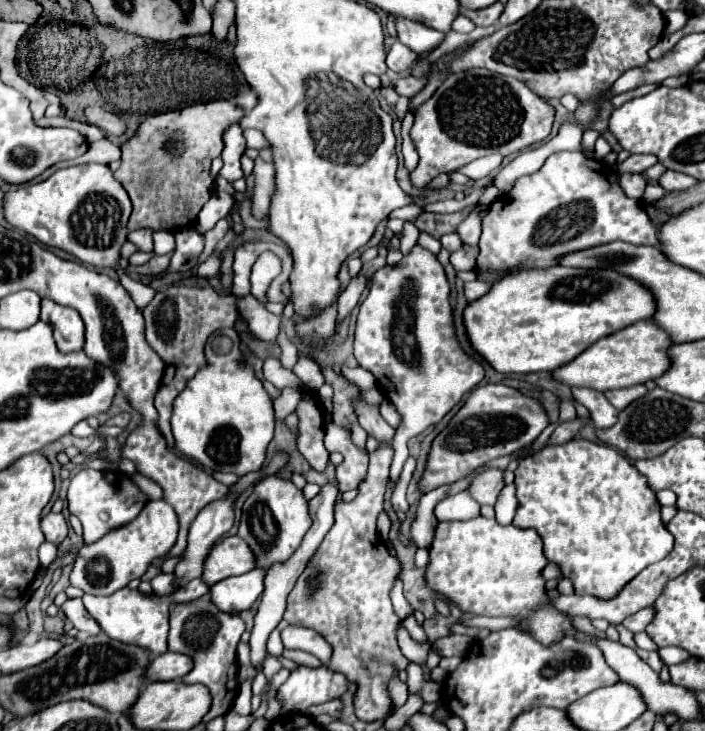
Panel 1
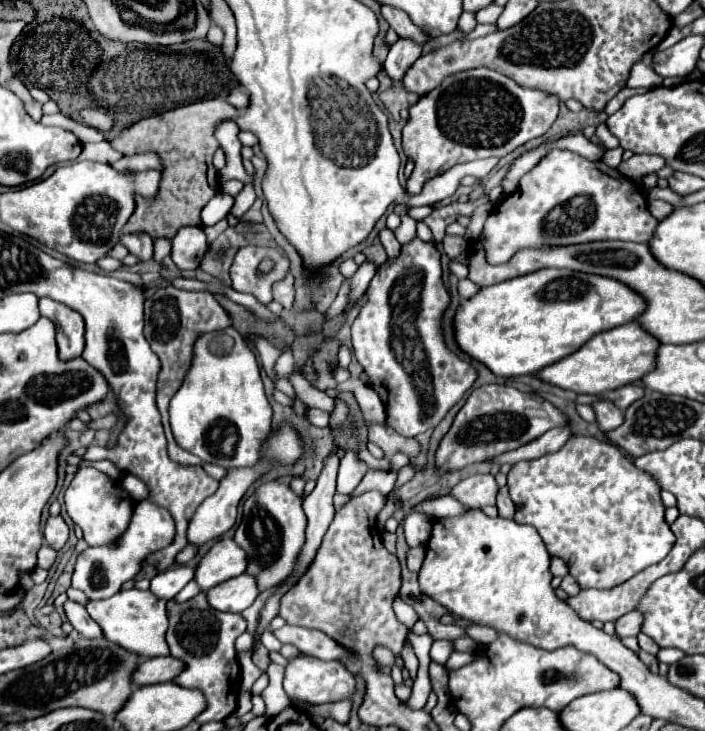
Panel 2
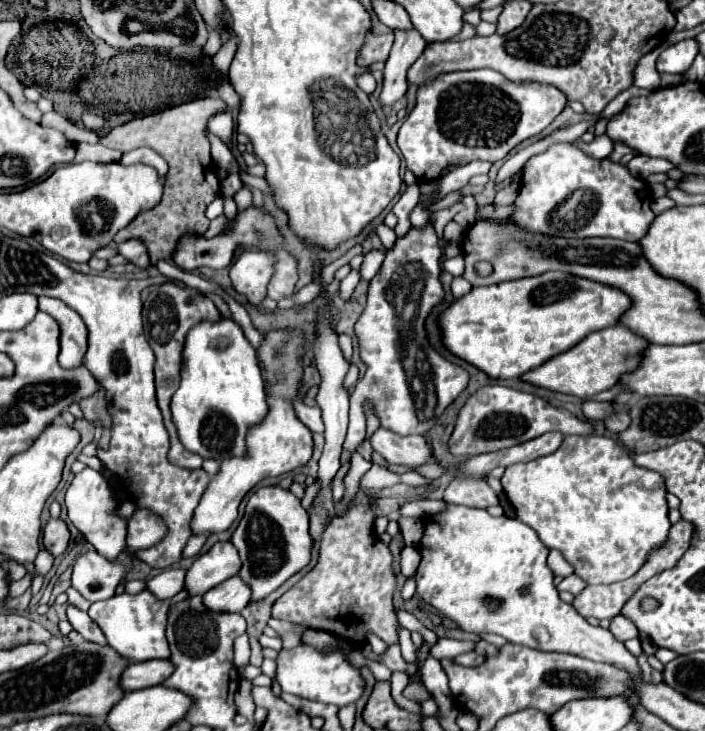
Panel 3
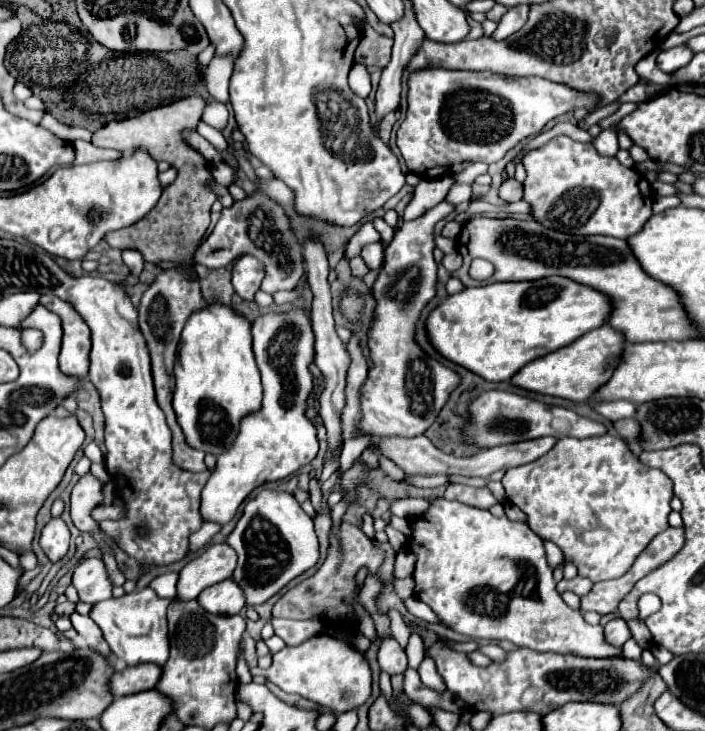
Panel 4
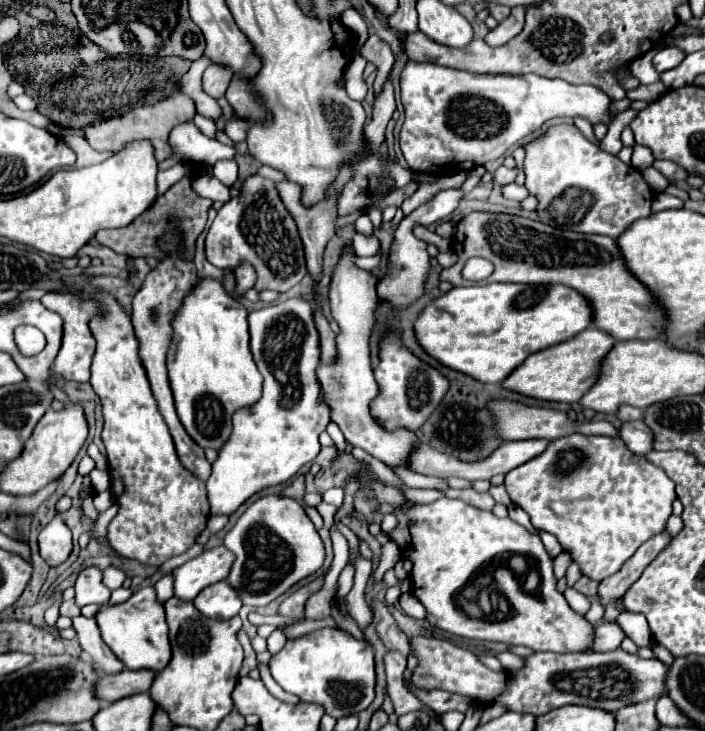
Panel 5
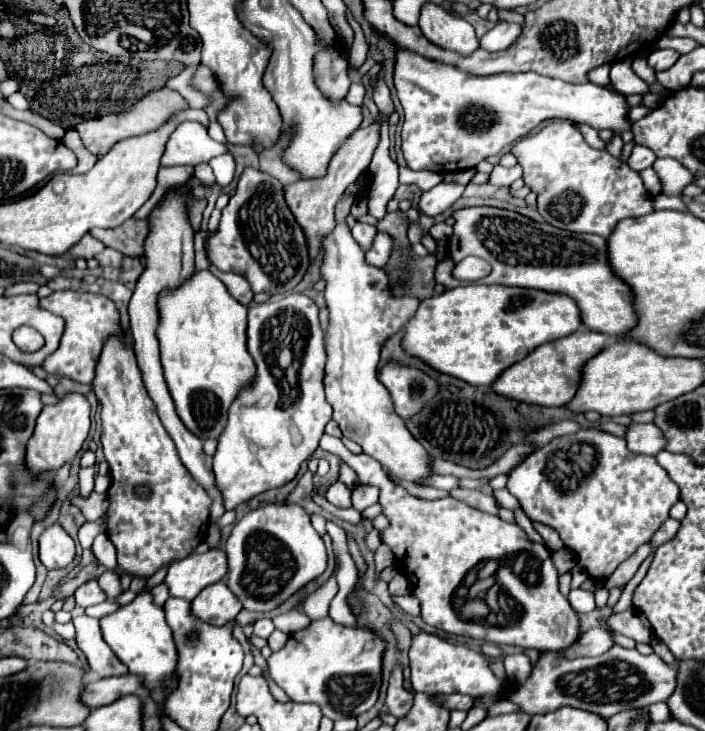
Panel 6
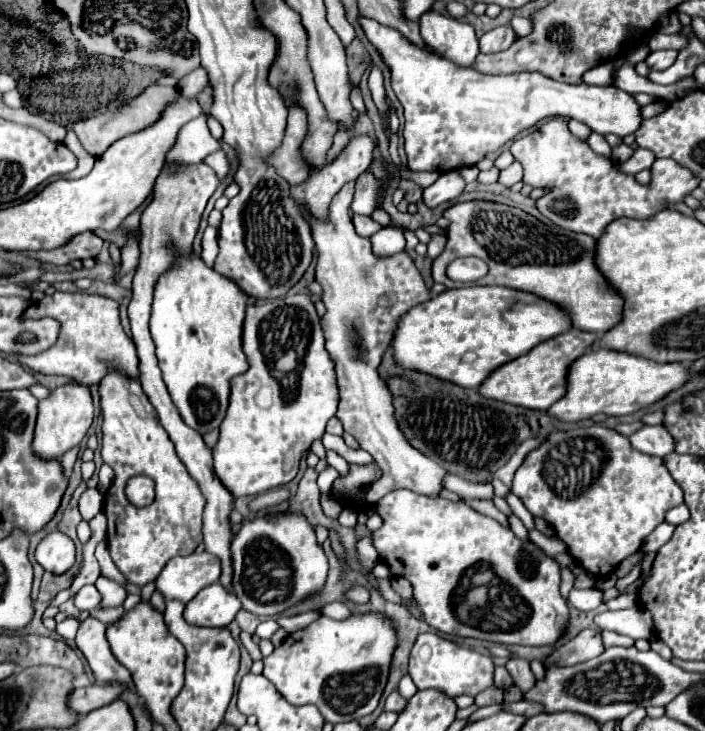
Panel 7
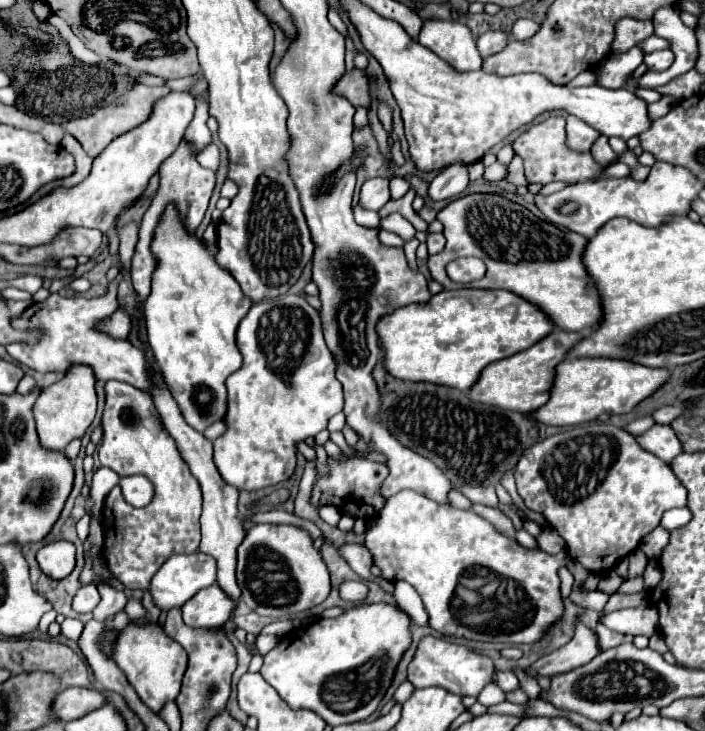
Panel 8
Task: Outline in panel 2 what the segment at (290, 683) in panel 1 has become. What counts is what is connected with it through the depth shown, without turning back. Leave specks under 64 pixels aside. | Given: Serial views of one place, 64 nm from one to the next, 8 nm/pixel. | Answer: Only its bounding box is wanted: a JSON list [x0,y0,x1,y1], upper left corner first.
[284,652,356,704]

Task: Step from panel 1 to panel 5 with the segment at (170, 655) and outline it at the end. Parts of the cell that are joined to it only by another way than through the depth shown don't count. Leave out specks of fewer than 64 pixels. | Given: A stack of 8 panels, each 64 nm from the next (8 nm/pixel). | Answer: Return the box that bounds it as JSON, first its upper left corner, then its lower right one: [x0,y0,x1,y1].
[96,670,154,702]

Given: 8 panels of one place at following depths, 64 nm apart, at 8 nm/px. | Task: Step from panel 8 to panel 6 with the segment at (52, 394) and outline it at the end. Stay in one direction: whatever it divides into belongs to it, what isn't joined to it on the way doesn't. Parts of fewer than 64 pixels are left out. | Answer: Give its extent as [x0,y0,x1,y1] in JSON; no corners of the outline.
[26,392,90,474]

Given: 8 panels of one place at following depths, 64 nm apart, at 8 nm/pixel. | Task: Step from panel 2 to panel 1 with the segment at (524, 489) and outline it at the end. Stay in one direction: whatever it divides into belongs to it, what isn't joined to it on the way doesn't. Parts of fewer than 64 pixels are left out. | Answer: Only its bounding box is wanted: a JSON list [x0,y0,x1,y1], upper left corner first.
[514,438,674,598]

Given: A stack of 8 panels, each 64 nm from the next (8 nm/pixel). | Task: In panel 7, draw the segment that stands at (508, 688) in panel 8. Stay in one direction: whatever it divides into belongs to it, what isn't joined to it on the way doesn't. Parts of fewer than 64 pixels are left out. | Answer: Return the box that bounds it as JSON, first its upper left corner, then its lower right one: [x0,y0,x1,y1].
[494,666,514,690]

